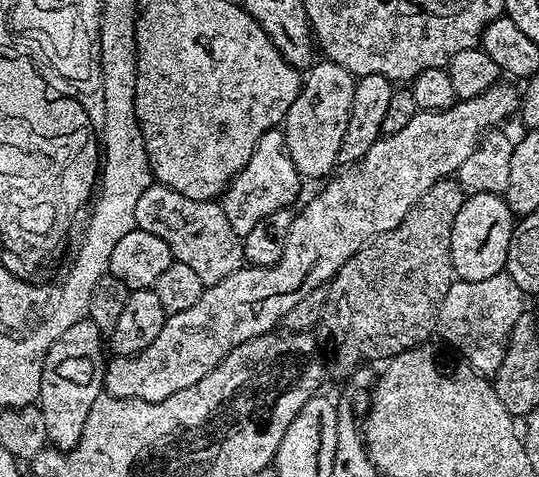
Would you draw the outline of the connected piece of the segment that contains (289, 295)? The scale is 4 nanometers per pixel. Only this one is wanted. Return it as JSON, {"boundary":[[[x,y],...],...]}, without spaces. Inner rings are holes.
{"boundary":[[[501,81],[495,87],[488,89],[486,93],[482,93],[473,99],[461,99],[446,111],[417,110],[414,121],[410,121],[410,125],[406,125],[406,129],[398,129],[398,133],[394,133],[393,135],[384,135],[374,145],[370,145],[370,153],[366,153],[364,158],[359,159],[356,163],[347,164],[343,168],[344,172],[341,170],[335,177],[329,178],[323,184],[325,187],[301,211],[297,210],[295,212],[296,220],[294,221],[294,225],[290,225],[290,238],[286,240],[286,253],[282,253],[282,261],[278,261],[269,267],[245,265],[238,268],[234,273],[230,273],[230,277],[205,286],[200,299],[195,301],[194,305],[190,306],[190,309],[185,309],[182,312],[174,312],[165,318],[162,325],[162,333],[158,333],[158,337],[154,337],[154,341],[150,341],[150,345],[146,345],[144,351],[139,351],[136,355],[112,355],[107,360],[104,369],[104,391],[119,399],[141,399],[147,403],[166,401],[166,397],[170,397],[182,389],[190,389],[190,385],[202,381],[202,377],[206,377],[206,373],[210,373],[229,353],[234,349],[238,349],[238,345],[242,345],[251,339],[257,339],[260,335],[269,334],[275,328],[272,326],[275,323],[277,326],[283,320],[284,315],[290,313],[290,309],[294,309],[294,305],[298,305],[298,301],[302,301],[302,297],[306,297],[306,293],[310,293],[316,287],[325,286],[325,284],[331,281],[338,273],[338,269],[342,269],[342,265],[346,265],[346,261],[350,261],[350,257],[354,257],[354,253],[358,253],[358,249],[365,247],[374,236],[394,229],[394,225],[398,225],[402,221],[402,217],[406,217],[406,213],[410,213],[410,209],[418,201],[418,197],[422,197],[422,193],[426,193],[426,189],[430,189],[430,185],[434,185],[442,178],[455,176],[456,171],[462,165],[462,161],[466,161],[466,157],[470,157],[470,153],[474,153],[474,149],[480,144],[481,139],[489,131],[499,128],[501,126],[500,122],[503,119],[508,119],[511,115],[515,116],[517,114],[522,95],[519,90],[515,91],[511,87],[511,85],[513,86],[511,82],[508,82],[509,84],[507,82]]]}

